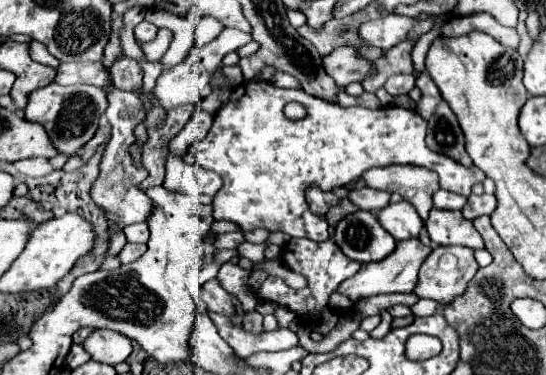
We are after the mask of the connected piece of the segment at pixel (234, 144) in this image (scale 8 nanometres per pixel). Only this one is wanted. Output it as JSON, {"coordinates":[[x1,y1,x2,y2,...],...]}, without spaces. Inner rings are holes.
{"coordinates":[[245,81,237,85,229,101,215,113,209,133,195,141,189,151,195,155,203,169,215,171,223,179,223,187,213,197,213,217,237,223,243,231,253,231,257,227,267,231,281,231,291,237,307,237,313,241,327,241,327,221,313,215,305,201,305,191,309,187,319,187,321,191,333,191,357,181,367,169,385,167,393,163,419,165,435,171,439,175,441,189,471,195,475,183,485,181,485,173,477,167,463,167,449,157,433,153,425,143,425,121,415,111,405,111,401,107,387,109,367,109,367,107,341,107,317,97,307,95,303,89,281,89,267,81],[289,101,305,105,307,117,303,121,289,121,283,115,283,107]]}

